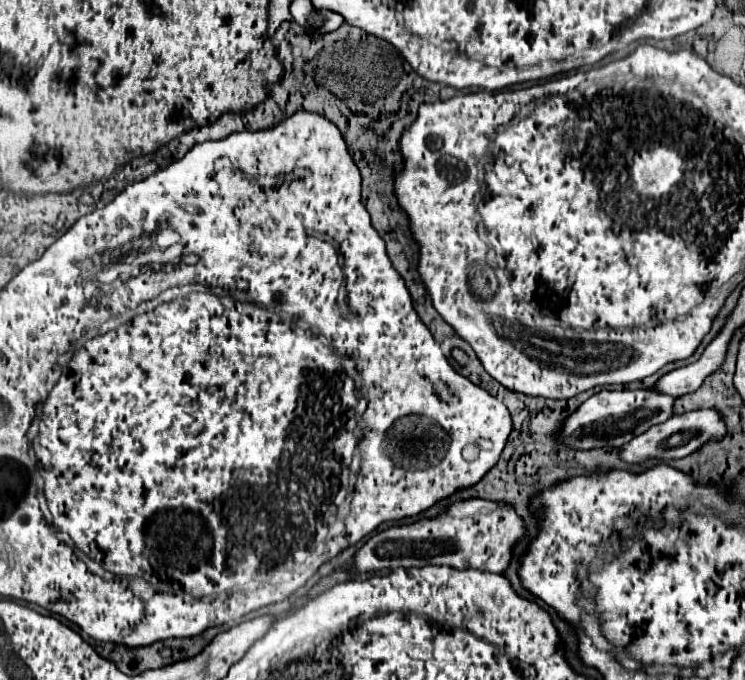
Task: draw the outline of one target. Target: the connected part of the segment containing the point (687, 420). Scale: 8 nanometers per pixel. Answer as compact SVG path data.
M694 410L686 412L680 416L672 416L664 424L656 424L648 428L644 434L632 438L626 446L622 446L622 460L628 464L642 462L646 458L662 458L662 460L672 460L672 458L684 458L698 448L702 448L708 442L720 442L726 436L726 424L722 414L718 410Z

